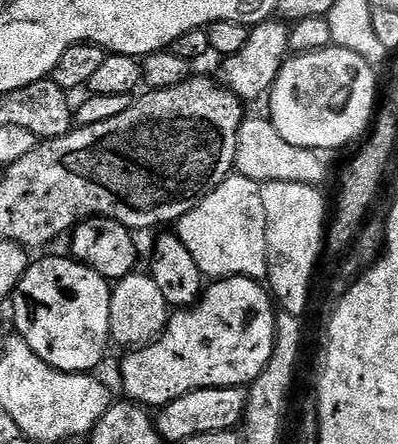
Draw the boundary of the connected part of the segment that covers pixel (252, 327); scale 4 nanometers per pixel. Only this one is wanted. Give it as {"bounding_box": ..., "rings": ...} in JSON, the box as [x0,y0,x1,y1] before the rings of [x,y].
{"bounding_box":[121,277,277,407],"rings":[[[222,277],[202,292],[201,299],[189,309],[176,310],[160,337],[150,345],[134,348],[121,361],[124,396],[138,405],[160,407],[196,389],[211,387],[248,387],[267,367],[277,334],[277,313],[270,290],[249,277]]]}

